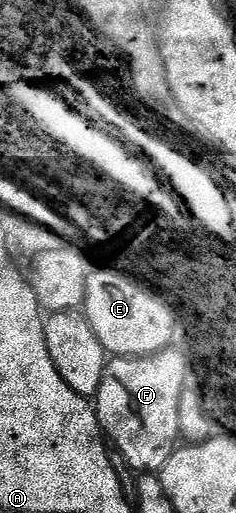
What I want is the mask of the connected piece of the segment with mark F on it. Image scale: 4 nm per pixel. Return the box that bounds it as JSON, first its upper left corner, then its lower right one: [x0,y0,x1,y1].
[95,349,189,473]

